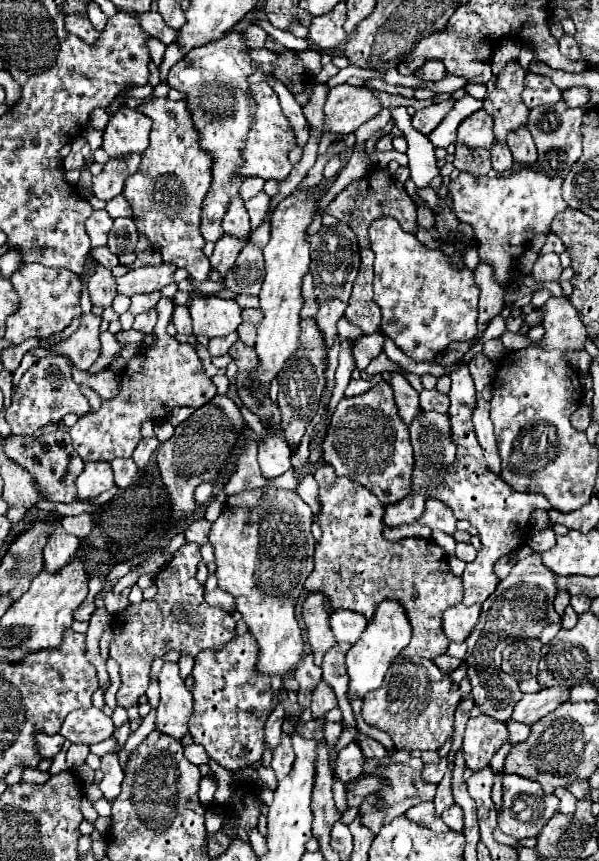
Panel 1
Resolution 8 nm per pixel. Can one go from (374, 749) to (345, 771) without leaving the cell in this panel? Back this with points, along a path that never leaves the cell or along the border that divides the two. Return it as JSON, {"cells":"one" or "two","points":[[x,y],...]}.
{"cells":"two","points":[[356,741],[361,745],[361,748],[363,749],[363,754],[365,755],[366,759]]}

